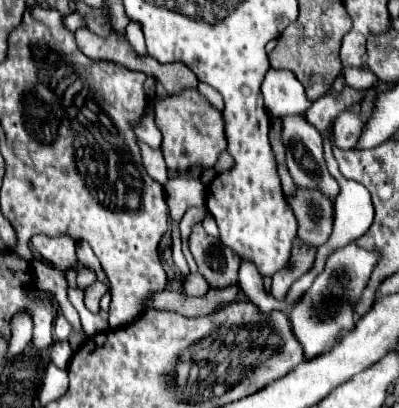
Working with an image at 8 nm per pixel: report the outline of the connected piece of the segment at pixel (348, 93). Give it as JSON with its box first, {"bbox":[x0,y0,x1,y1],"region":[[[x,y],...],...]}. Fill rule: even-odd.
{"bbox":[306,88,362,130],"region":[[[344,88],[342,94],[336,94],[336,92],[330,92],[326,94],[324,98],[318,98],[312,108],[308,110],[306,118],[308,122],[312,122],[318,130],[326,130],[330,120],[334,120],[340,112],[344,112],[348,106],[352,104],[358,104],[362,100],[362,92],[354,90],[354,88]]]}

